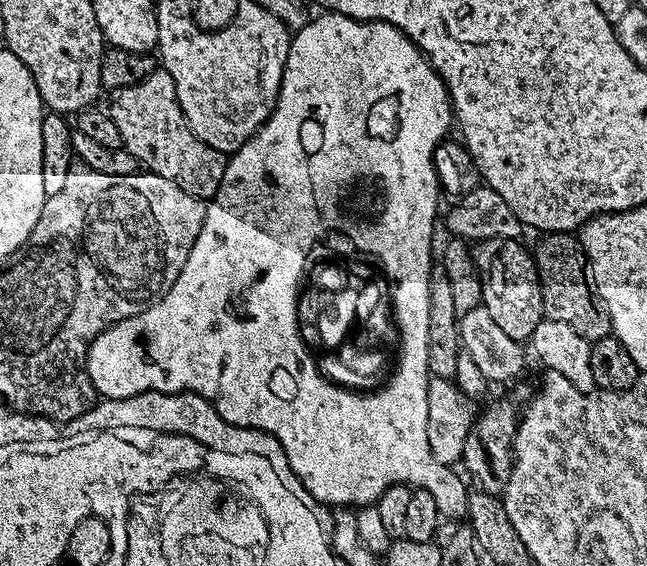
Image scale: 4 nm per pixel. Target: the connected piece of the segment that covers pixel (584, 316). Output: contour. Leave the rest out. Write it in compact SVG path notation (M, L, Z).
M570 232L541 235L534 247L534 259L540 279L545 317L554 322L566 322L566 326L571 326L590 342L606 338L612 330L610 314L599 303L594 302L588 258L584 255L579 239Z

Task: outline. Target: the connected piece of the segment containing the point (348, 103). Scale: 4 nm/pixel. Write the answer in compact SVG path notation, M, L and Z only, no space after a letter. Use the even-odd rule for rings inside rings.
M330 11L320 15L324 16L318 17L317 20L316 17L309 19L308 23L291 37L282 86L276 99L276 109L268 115L268 121L240 149L231 153L230 159L225 163L222 182L207 201L202 230L174 286L170 286L170 290L155 304L142 310L142 314L111 324L106 331L98 334L98 338L94 338L88 351L90 382L95 386L97 393L106 400L121 400L143 392L192 392L196 397L204 396L233 429L257 428L260 434L274 437L288 458L288 466L293 468L294 474L301 480L302 486L317 505L372 506L390 486L407 484L412 488L430 490L430 494L434 494L434 503L438 506L441 517L444 520L458 520L467 517L468 514L469 485L464 485L465 477L459 471L456 473L455 467L438 462L438 458L434 458L430 451L430 438L426 434L426 390L430 379L430 274L434 263L432 227L436 224L436 207L440 204L440 196L442 197L432 155L437 144L449 135L448 127L453 127L452 99L448 96L448 88L442 82L442 78L432 69L432 63L418 50L418 46L414 46L414 42L410 42L410 38L406 38L406 34L402 34L402 30L384 24L381 20L355 20ZM327 228L337 228L354 247L365 248L365 253L382 262L383 275L390 285L390 307L398 333L400 361L397 362L396 373L389 378L388 385L386 380L383 386L375 390L363 392L333 384L316 367L311 352L305 348L304 339L300 336L300 324L296 321L300 282L309 271L308 259L311 258L312 251L319 246Z

